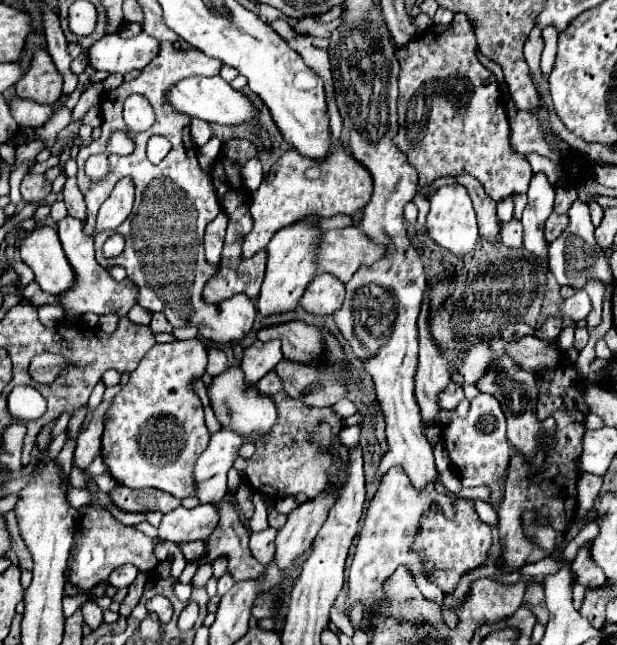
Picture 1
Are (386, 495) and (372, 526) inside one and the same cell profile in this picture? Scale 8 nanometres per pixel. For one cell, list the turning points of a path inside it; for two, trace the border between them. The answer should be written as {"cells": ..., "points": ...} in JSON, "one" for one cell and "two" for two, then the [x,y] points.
{"cells":"one","points":[[377,511]]}

